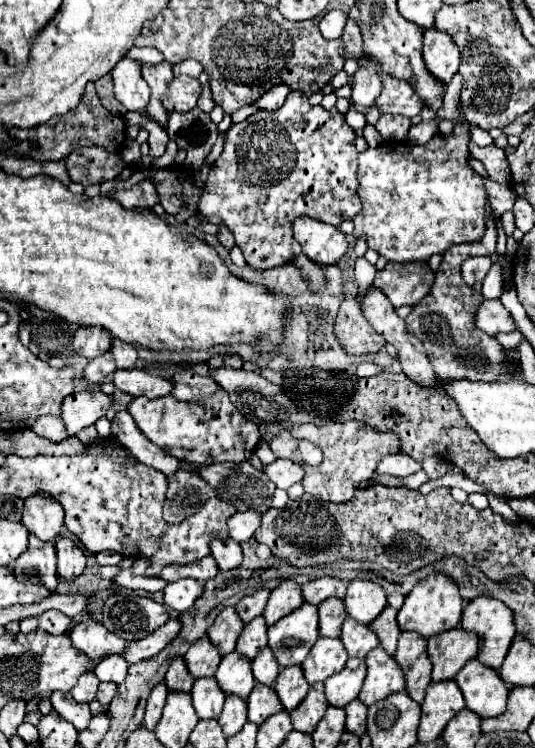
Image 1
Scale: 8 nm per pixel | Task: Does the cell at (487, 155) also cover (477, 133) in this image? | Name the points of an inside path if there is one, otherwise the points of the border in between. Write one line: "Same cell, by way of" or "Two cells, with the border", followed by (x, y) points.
Two cells, with the border (470, 138), (473, 139), (473, 141), (478, 146), (481, 147), (490, 146), (490, 144), (494, 143)

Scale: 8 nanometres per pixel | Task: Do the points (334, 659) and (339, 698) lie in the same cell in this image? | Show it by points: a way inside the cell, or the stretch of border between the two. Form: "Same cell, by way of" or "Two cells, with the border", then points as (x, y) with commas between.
Two cells, with the border (324, 683), (328, 678), (330, 678), (330, 676), (336, 675), (338, 672), (341, 672), (344, 669), (346, 662), (349, 660), (349, 657)

